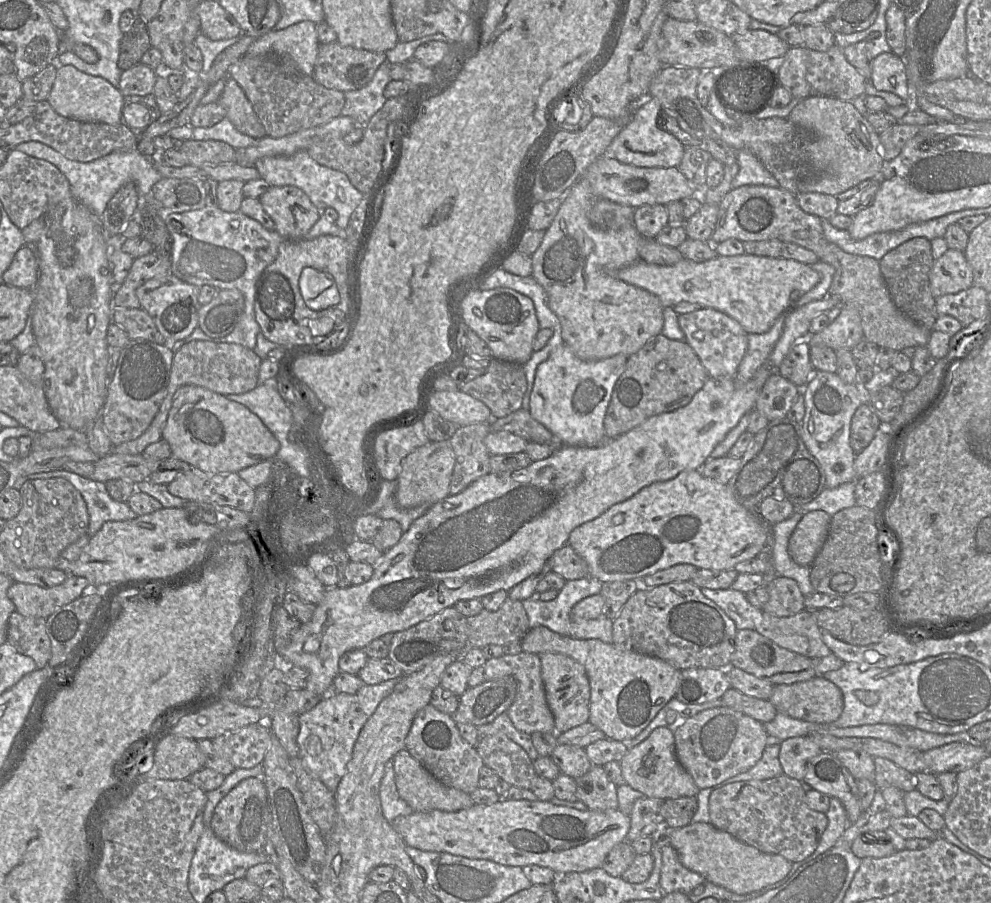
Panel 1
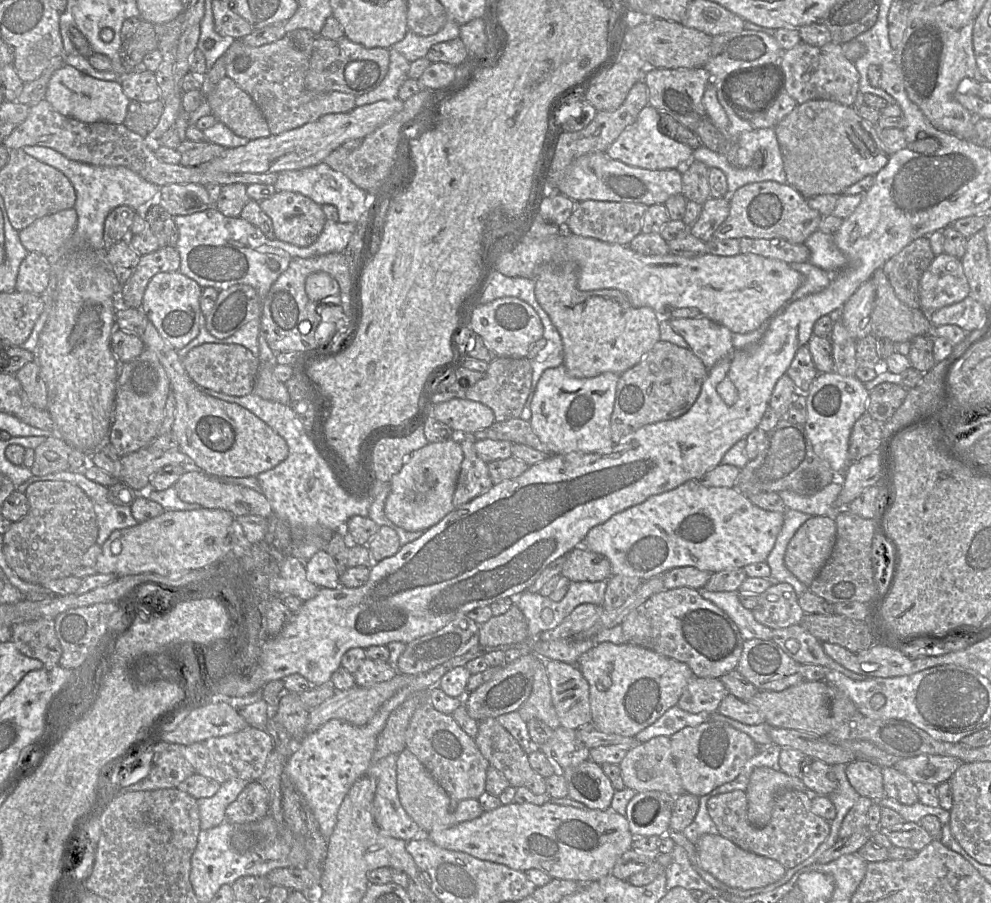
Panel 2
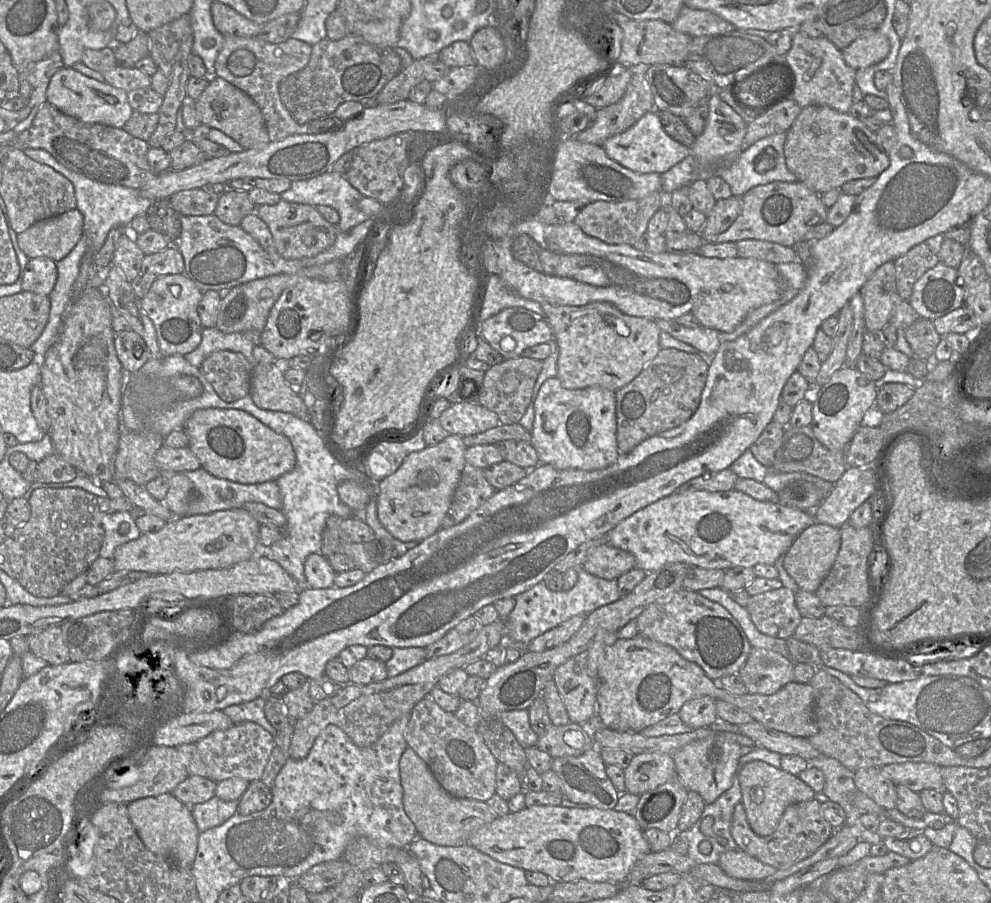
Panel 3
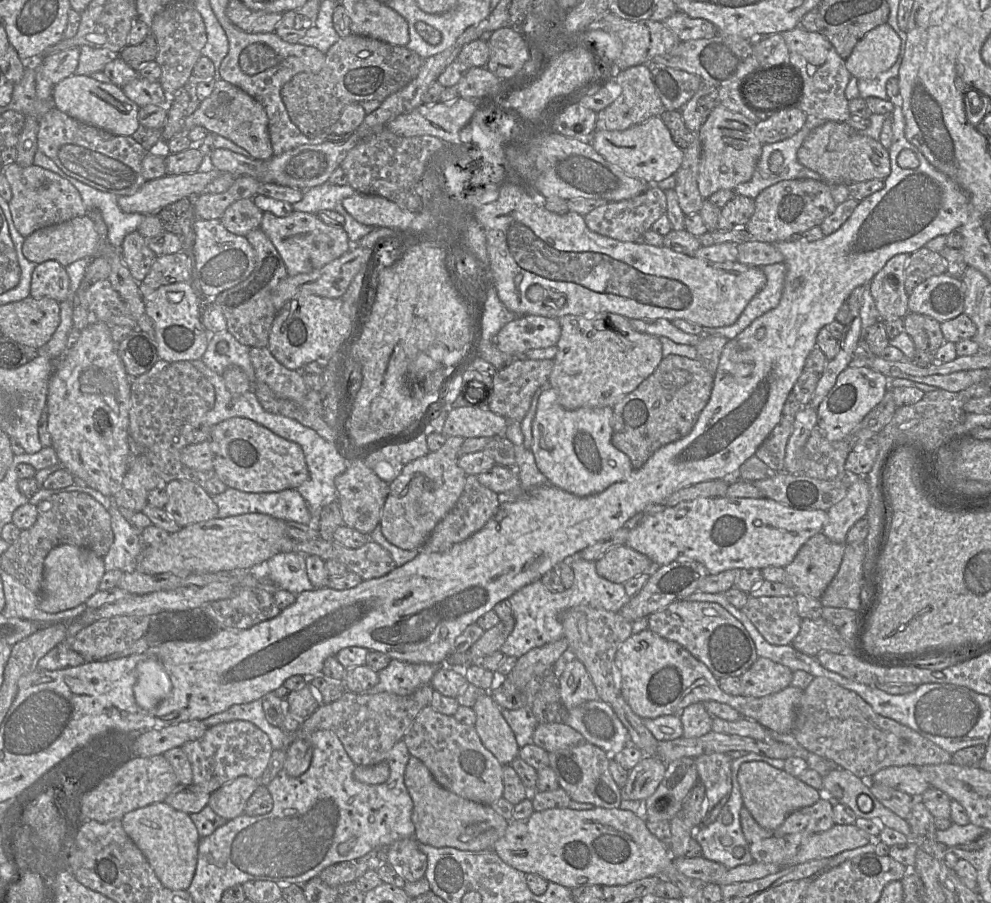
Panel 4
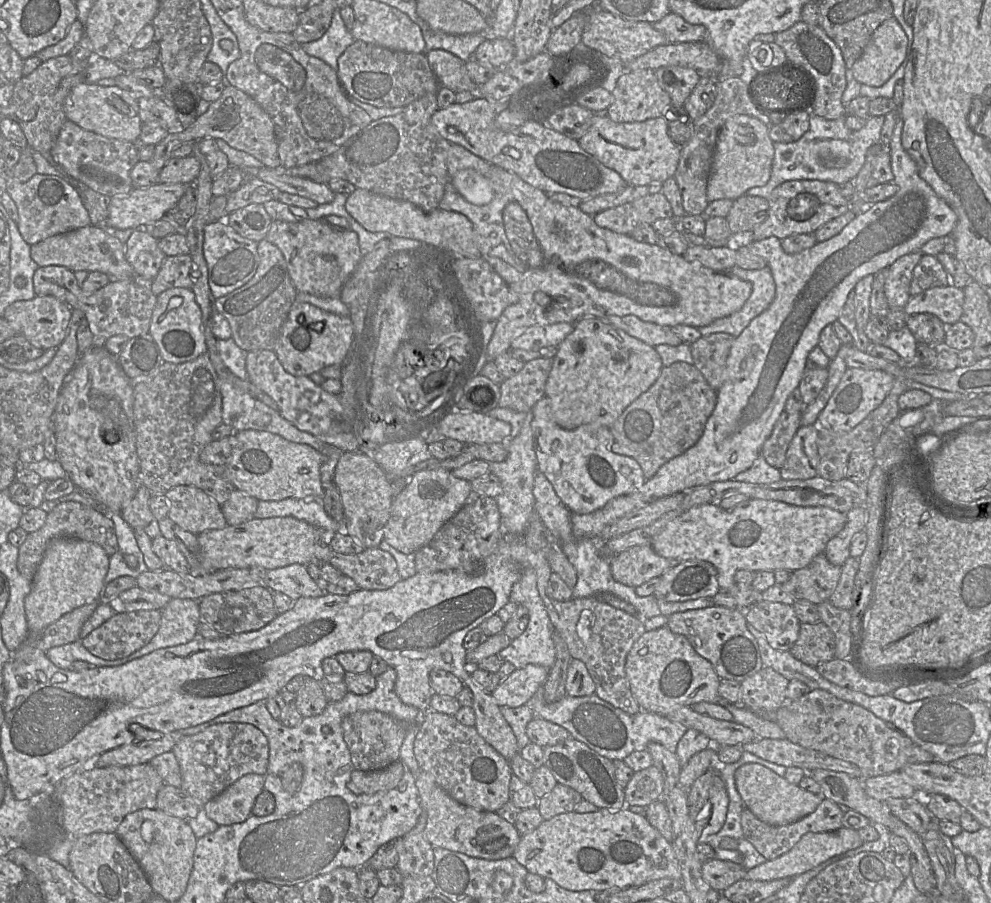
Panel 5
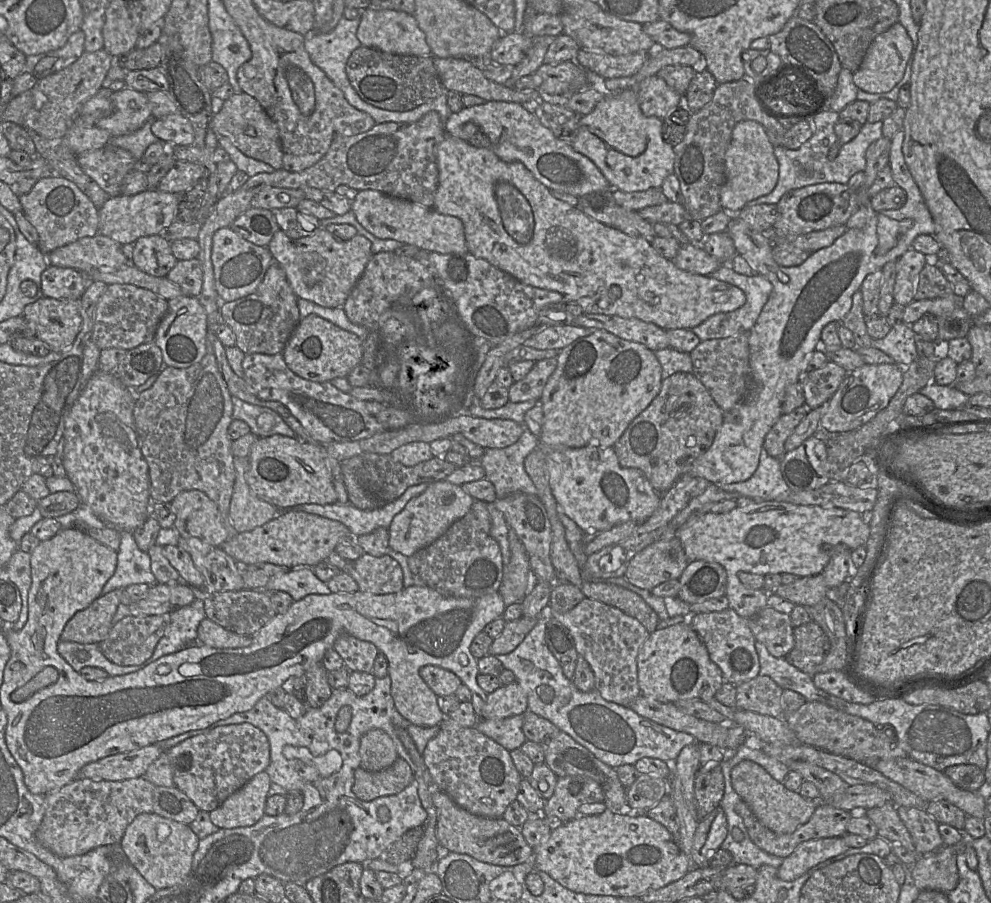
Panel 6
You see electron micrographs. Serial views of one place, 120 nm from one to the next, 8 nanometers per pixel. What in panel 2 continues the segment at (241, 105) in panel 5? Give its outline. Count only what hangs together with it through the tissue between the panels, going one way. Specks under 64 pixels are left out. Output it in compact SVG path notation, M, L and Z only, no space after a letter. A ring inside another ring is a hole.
M225 76L206 97L211 114L234 134L248 140L271 135L268 124L252 98Z

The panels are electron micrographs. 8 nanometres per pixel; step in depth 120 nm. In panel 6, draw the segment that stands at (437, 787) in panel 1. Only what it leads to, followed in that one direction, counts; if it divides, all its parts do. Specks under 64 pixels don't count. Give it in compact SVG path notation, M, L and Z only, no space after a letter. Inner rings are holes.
M440 789L434 792L432 800L436 809L436 836L443 852L467 854L478 861L498 866L532 861L533 848L525 841L520 828L510 825L502 817L486 818L471 814Z

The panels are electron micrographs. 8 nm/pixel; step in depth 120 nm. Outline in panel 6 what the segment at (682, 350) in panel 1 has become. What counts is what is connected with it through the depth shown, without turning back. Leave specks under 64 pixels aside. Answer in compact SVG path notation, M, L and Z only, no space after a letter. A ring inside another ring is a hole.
M677 372L662 381L657 396L631 421L614 450L622 467L641 470L662 496L708 450L723 420L724 412L703 383L693 373Z

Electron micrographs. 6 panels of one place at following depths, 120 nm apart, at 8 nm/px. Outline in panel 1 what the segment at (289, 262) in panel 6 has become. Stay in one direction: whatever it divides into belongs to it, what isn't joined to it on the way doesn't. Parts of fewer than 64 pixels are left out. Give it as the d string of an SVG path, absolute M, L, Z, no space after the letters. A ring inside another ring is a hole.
M270 186L259 200L284 240L304 238L320 217L319 209L296 186Z

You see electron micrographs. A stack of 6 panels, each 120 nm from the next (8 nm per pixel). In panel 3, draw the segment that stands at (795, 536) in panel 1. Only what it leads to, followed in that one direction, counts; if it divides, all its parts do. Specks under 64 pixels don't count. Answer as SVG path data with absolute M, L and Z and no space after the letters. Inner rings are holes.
M813 523L803 530L792 543L784 556L783 566L795 580L800 590L815 593L831 570L840 545L841 533L839 528L823 523Z

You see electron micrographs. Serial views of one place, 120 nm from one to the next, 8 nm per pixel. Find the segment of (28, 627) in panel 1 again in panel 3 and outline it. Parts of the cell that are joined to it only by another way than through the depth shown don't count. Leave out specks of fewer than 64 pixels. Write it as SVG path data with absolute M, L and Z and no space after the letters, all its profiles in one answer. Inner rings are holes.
M48 627L27 635L29 651L44 659L50 665L60 665L70 661L60 627Z

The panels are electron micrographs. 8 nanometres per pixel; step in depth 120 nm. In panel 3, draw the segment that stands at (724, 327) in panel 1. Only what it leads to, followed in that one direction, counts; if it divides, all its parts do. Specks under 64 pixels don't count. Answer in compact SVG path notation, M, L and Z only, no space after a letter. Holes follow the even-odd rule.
M658 319L656 323L661 331L693 346L706 357L712 357L722 343L719 339L719 332L712 328L702 325L697 328L689 328L680 325L673 319Z

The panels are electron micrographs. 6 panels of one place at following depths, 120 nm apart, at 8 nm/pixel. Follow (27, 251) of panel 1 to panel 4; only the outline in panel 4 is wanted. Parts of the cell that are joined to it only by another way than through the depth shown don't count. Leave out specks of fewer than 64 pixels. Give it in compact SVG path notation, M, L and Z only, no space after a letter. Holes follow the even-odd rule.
M55 260L37 264L32 273L30 296L48 297L59 303L66 300L70 291L70 278L64 266Z

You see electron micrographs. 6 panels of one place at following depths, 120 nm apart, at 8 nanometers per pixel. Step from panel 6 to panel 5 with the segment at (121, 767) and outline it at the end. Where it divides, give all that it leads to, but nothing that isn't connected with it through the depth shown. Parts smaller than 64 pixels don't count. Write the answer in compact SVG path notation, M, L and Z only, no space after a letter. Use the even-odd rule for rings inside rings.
M180 730L160 734L157 739L125 744L102 753L97 767L133 766L149 763L154 757L172 751L183 738Z

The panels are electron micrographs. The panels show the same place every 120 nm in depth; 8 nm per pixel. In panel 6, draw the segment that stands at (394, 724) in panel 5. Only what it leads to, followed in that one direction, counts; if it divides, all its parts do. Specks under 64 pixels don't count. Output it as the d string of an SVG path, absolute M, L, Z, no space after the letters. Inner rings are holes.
M373 729L360 740L360 767L377 772L390 767L399 757L391 737L382 730Z

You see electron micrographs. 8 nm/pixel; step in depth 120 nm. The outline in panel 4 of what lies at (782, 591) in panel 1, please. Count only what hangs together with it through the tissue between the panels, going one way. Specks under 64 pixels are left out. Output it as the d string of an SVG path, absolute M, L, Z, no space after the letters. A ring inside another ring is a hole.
M795 595L750 597L741 609L755 625L764 639L772 645L788 645L800 631L801 617L798 614Z

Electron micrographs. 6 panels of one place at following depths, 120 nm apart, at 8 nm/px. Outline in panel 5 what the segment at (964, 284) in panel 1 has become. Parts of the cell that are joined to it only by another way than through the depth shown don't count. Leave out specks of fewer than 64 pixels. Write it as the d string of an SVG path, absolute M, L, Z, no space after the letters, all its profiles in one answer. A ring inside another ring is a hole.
M953 285L929 288L910 296L903 308L907 315L930 313L945 325L960 321L963 313L964 290Z

